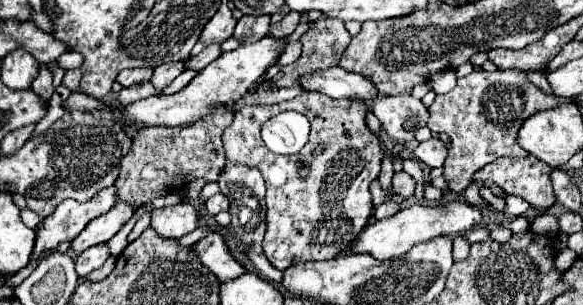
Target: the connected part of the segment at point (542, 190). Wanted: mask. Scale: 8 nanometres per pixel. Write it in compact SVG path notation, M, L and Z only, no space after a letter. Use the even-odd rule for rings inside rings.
M501 156L495 162L479 168L473 174L473 180L493 180L499 184L505 194L515 194L531 202L533 208L545 210L555 202L551 180L549 180L549 166L539 162L535 156L513 158Z

